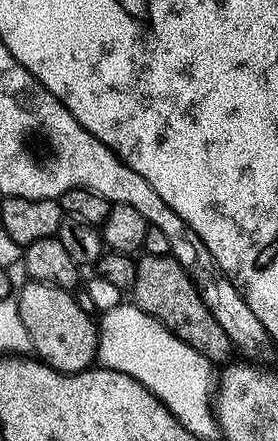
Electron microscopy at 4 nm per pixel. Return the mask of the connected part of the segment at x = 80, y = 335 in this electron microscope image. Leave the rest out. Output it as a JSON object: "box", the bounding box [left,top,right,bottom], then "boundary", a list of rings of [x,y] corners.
{"box":[18,281,100,375],"boundary":[[[28,281],[25,284],[21,291],[19,288],[18,302],[22,313],[22,325],[26,325],[26,331],[30,335],[32,351],[61,375],[77,375],[80,371],[88,370],[97,362],[96,346],[100,340],[93,316],[84,312],[82,305],[78,305],[76,296],[71,290],[35,281]]]}

